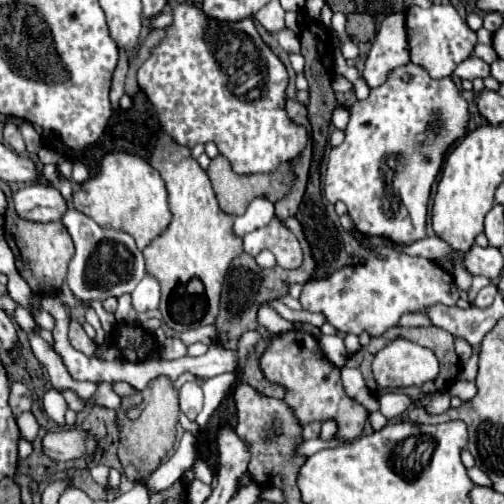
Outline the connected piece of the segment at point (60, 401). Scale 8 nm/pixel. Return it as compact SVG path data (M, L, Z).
M51 388L45 396L43 396L43 408L47 412L47 416L51 420L55 420L57 424L65 424L65 410L67 410L67 402L61 396L61 392L57 392L55 388Z

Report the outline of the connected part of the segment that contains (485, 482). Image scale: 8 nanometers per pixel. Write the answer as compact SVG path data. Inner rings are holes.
M475 466L475 468L469 468L467 472L469 472L469 478L471 478L477 486L487 486L487 488L489 488L489 486L493 486L493 484L491 484L491 480L489 480L489 476L487 476L481 468L477 468L477 466Z

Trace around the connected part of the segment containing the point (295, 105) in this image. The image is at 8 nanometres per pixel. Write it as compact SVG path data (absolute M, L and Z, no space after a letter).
M287 98L287 106L285 106L285 110L287 110L287 116L289 116L289 118L291 118L295 124L305 126L310 133L311 126L308 118L307 108L305 108L301 102L297 102L297 100L289 100L289 98Z

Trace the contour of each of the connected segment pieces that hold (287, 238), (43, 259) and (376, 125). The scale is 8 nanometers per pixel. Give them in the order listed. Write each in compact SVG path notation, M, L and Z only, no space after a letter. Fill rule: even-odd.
M271 220L265 228L249 232L243 242L245 252L251 256L257 256L261 250L271 250L277 258L277 264L283 268L297 268L303 258L297 238L279 220Z
M9 198L9 208L5 212L5 238L11 244L15 244L15 248L19 250L17 270L29 282L29 286L37 294L55 294L65 280L67 264L73 258L73 240L67 228L61 222L41 224L41 222L29 222L19 218L13 200Z
M413 62L393 70L389 80L383 86L373 88L367 100L357 100L351 106L345 140L329 154L327 174L323 182L325 198L329 202L345 202L355 228L365 236L381 236L391 242L417 242L425 238L431 184L435 182L449 146L465 134L467 120L467 102L451 78L433 80L421 66ZM403 76L411 76L411 80L405 82ZM405 194L413 196L413 218L409 208L403 204Z

